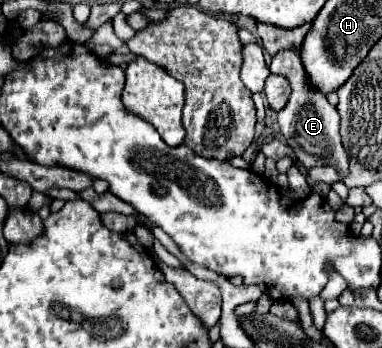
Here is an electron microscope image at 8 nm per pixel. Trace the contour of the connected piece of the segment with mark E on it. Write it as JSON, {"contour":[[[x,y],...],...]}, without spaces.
{"contour":[[[300,45],[292,49],[282,49],[272,57],[270,71],[284,75],[290,85],[292,93],[282,111],[278,111],[278,125],[282,135],[286,137],[288,145],[294,149],[298,161],[304,167],[318,167],[318,165],[334,165],[342,171],[342,175],[348,175],[348,157],[340,143],[340,117],[334,105],[328,103],[326,95],[320,93],[320,89],[308,85],[308,75],[304,73],[304,63],[300,61]]]}

